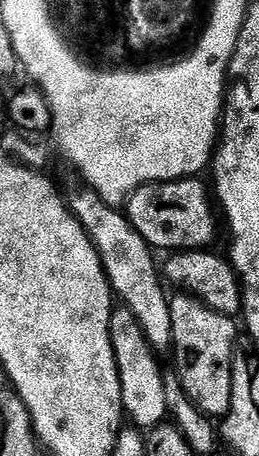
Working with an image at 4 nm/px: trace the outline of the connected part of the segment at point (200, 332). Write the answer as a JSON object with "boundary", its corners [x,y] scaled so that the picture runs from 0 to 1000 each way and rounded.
{"boundary":[[[676,645],[656,651],[668,689],[668,814],[741,890],[803,917],[857,917],[892,897],[907,708],[888,693],[838,689],[753,649]]]}

